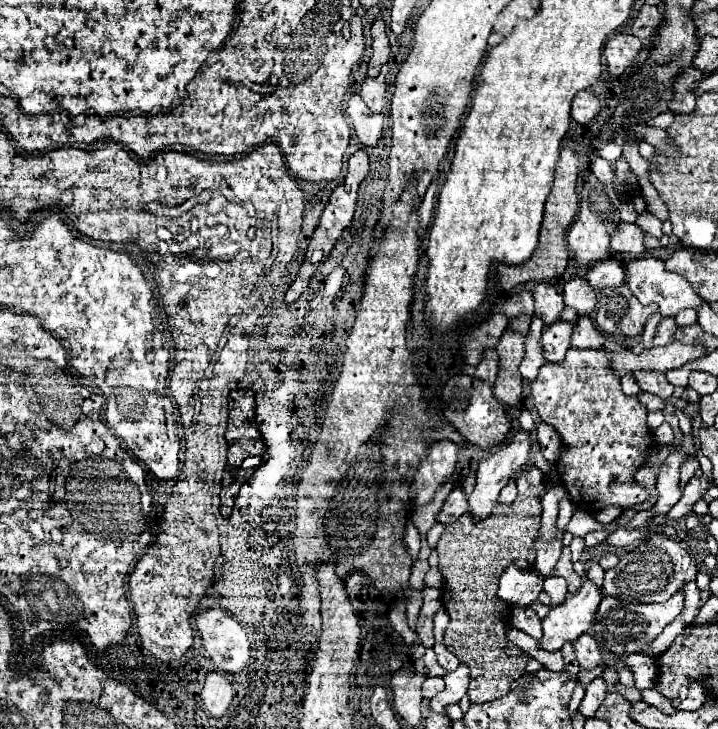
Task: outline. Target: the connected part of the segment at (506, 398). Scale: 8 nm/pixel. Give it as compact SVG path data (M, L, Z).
M507 330L495 350L499 354L499 374L493 386L493 394L503 406L509 408L523 400L523 376L519 374L519 364L525 356L523 336Z

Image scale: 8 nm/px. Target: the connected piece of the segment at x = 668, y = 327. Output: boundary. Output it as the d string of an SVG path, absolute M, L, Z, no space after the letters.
M663 318L661 324L659 324L659 328L657 328L657 334L655 334L653 344L655 344L655 346L671 344L671 342L673 342L673 336L675 336L675 330L677 330L675 318Z

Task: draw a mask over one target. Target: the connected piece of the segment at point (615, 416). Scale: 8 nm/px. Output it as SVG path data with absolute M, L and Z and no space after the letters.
M569 348L563 362L545 364L539 370L539 376L531 384L533 406L543 422L551 424L559 436L563 448L567 448L571 458L560 458L556 470L571 496L571 502L581 510L595 512L605 506L623 506L629 508L647 498L647 492L633 480L633 474L639 466L643 466L649 450L649 442L653 442L653 434L649 438L649 428L645 424L647 408L639 402L637 396L625 396L621 390L621 376L611 366L613 352L609 350L577 350Z

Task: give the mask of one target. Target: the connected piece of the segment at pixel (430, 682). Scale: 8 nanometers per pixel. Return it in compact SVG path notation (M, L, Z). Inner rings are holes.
M425 678L425 682L423 682L423 698L427 698L427 700L431 700L435 694L439 694L441 690L445 688L445 682L443 682L443 678Z

